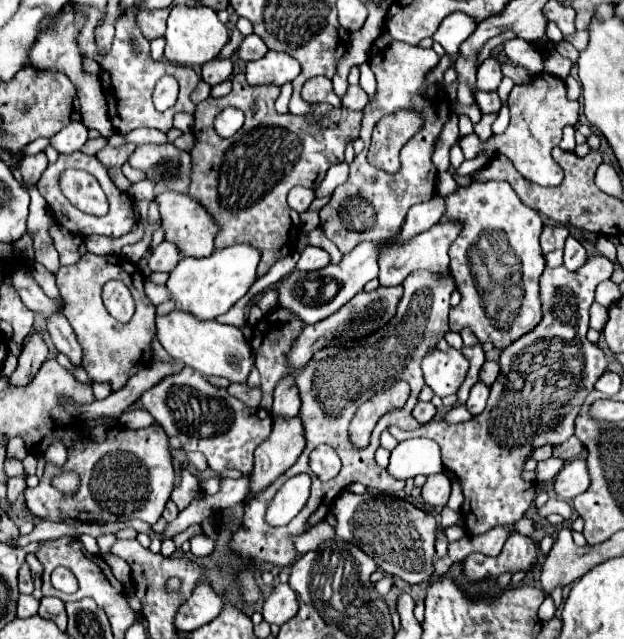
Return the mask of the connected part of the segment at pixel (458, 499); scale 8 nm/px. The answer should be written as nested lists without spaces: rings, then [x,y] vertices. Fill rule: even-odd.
[[[454,478],[454,480],[452,480],[452,496],[450,496],[448,506],[450,506],[452,510],[460,510],[462,500],[464,500],[464,494],[462,494],[462,484],[460,484],[460,480],[458,480],[458,478]]]

